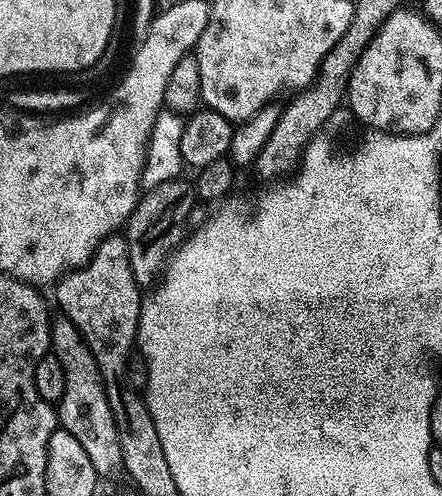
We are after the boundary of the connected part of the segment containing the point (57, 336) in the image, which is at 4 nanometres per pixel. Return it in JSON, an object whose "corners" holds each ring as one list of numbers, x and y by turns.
{"corners":[[63,316,57,319,52,322,50,350,58,356,62,372,66,372,66,392,62,392,62,400,58,403,59,425,70,432,82,448,86,448,86,456,90,456,90,464,94,464,97,479,121,477,124,474,122,447,118,444,118,428,114,428,114,412,110,412,110,404,106,400,106,388,102,384,98,364,94,364,90,348,86,348,72,321]]}

